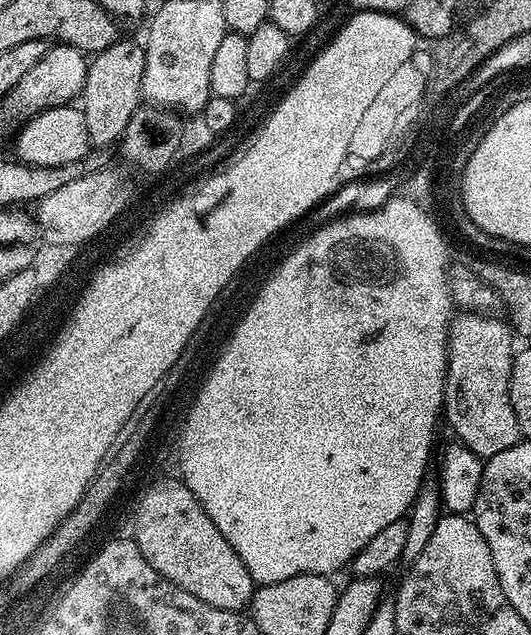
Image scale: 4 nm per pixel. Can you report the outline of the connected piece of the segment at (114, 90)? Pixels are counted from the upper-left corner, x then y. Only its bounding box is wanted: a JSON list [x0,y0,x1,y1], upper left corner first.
[81,38,145,150]

